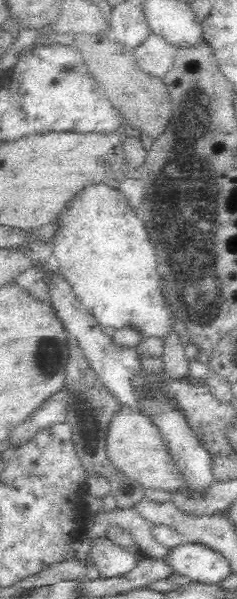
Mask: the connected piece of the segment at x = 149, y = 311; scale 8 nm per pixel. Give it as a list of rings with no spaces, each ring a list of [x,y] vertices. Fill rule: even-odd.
[[[107,183],[83,185],[83,189],[79,187],[77,195],[61,207],[48,245],[59,263],[58,271],[70,283],[83,308],[89,310],[102,326],[117,328],[134,323],[144,335],[164,336],[167,333],[167,325],[173,321],[170,308],[167,309],[162,298],[156,253],[143,219],[137,218],[135,208],[128,203],[122,191]]]

